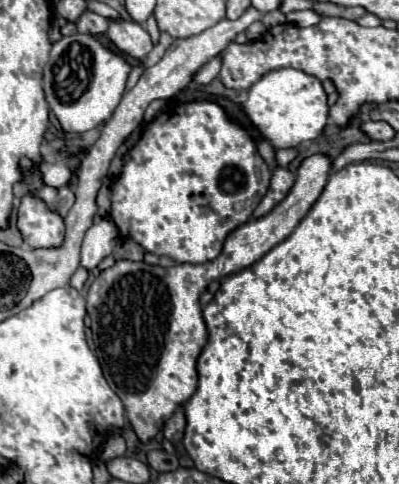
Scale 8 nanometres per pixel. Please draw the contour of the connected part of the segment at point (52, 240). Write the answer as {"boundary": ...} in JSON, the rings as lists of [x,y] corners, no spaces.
{"boundary":[[[37,193],[21,197],[21,205],[17,207],[17,227],[23,241],[33,249],[61,247],[65,237],[63,217],[39,199]]]}

